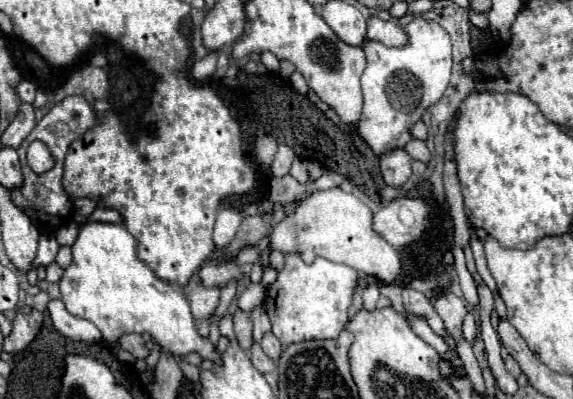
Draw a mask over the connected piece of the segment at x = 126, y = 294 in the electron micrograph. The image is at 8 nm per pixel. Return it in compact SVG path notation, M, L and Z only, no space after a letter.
M86 223L72 245L74 259L60 281L66 309L76 317L92 321L110 345L118 345L118 339L128 333L148 333L172 355L196 351L202 359L222 365L212 341L198 333L184 293L156 277L148 263L138 257L136 245L136 239L122 223Z

